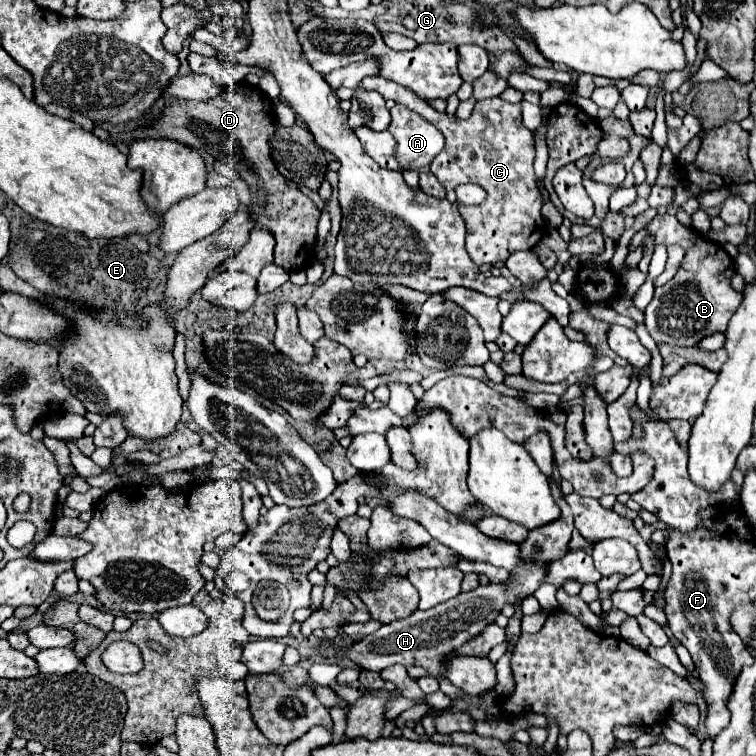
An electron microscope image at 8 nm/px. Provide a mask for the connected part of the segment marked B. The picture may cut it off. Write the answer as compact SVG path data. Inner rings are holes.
M658 213L652 221L646 223L644 229L654 239L654 243L662 243L666 247L680 245L686 251L678 273L670 279L670 283L654 289L654 297L644 311L644 323L652 339L658 345L668 343L694 347L702 337L716 331L726 331L730 317L740 305L740 293L730 285L736 273L734 259L724 251L724 247L716 245L704 233L680 223L674 215Z

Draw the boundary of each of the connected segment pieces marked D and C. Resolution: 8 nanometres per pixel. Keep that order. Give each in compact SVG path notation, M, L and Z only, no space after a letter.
M248 83L248 87L240 85L236 89L224 89L222 95L210 101L174 99L164 109L164 115L158 123L148 129L138 129L136 135L138 139L176 139L180 143L206 151L214 159L236 169L250 187L252 205L248 205L248 213L252 221L258 229L268 229L276 239L274 263L284 267L288 273L310 267L314 261L320 209L308 195L298 189L290 189L286 179L278 173L270 151L270 137L274 135L274 113L270 99L260 93L258 87Z
M366 77L360 81L362 89L374 89L384 99L392 99L428 119L436 129L442 131L446 143L444 149L434 157L430 171L446 189L446 199L456 203L456 185L478 183L488 191L482 205L466 207L458 205L458 211L466 223L466 251L478 263L504 263L512 251L534 249L548 227L540 213L542 195L536 187L534 175L534 135L522 123L522 105L508 103L500 97L484 99L474 105L470 119L458 119L456 115L438 113L430 103L424 103L414 91L400 87L384 77Z

